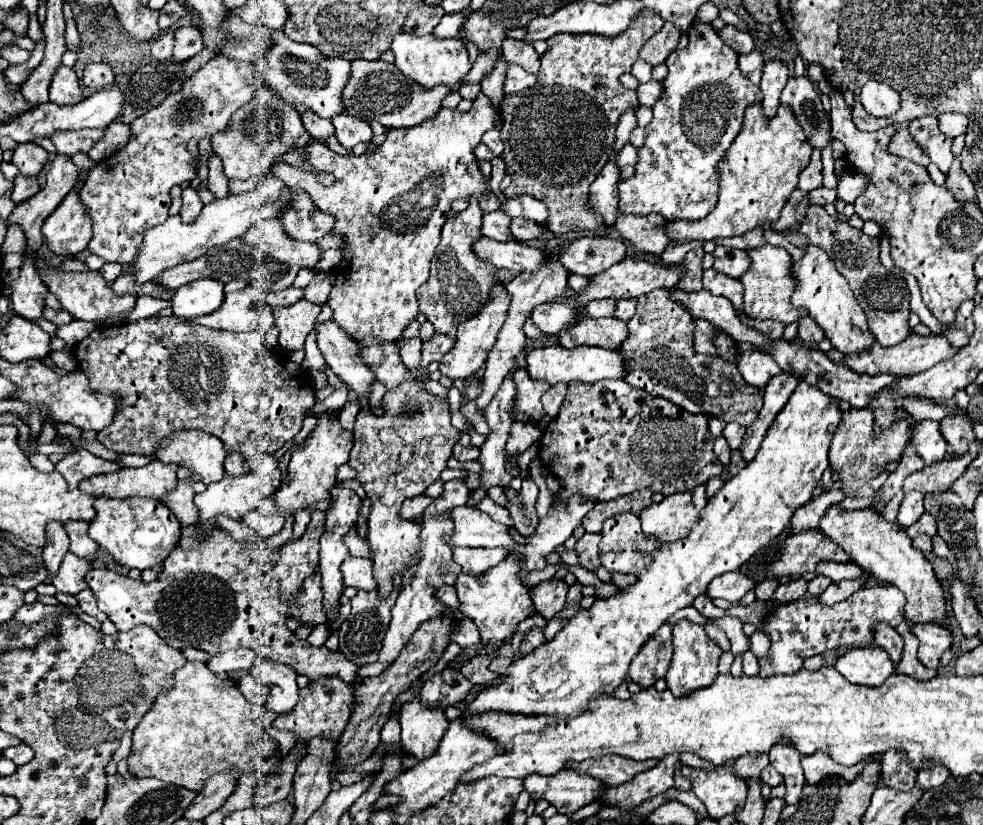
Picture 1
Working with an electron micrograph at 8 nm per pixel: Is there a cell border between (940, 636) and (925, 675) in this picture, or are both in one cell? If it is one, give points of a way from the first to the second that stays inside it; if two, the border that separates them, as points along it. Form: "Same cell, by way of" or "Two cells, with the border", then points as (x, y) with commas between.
Two cells, with the border (914, 624), (910, 632), (913, 632), (914, 636), (918, 639), (918, 660), (925, 667), (939, 671)

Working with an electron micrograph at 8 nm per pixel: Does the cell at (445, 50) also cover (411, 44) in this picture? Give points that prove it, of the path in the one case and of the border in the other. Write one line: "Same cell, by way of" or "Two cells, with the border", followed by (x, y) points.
Same cell, by way of (428, 49)

